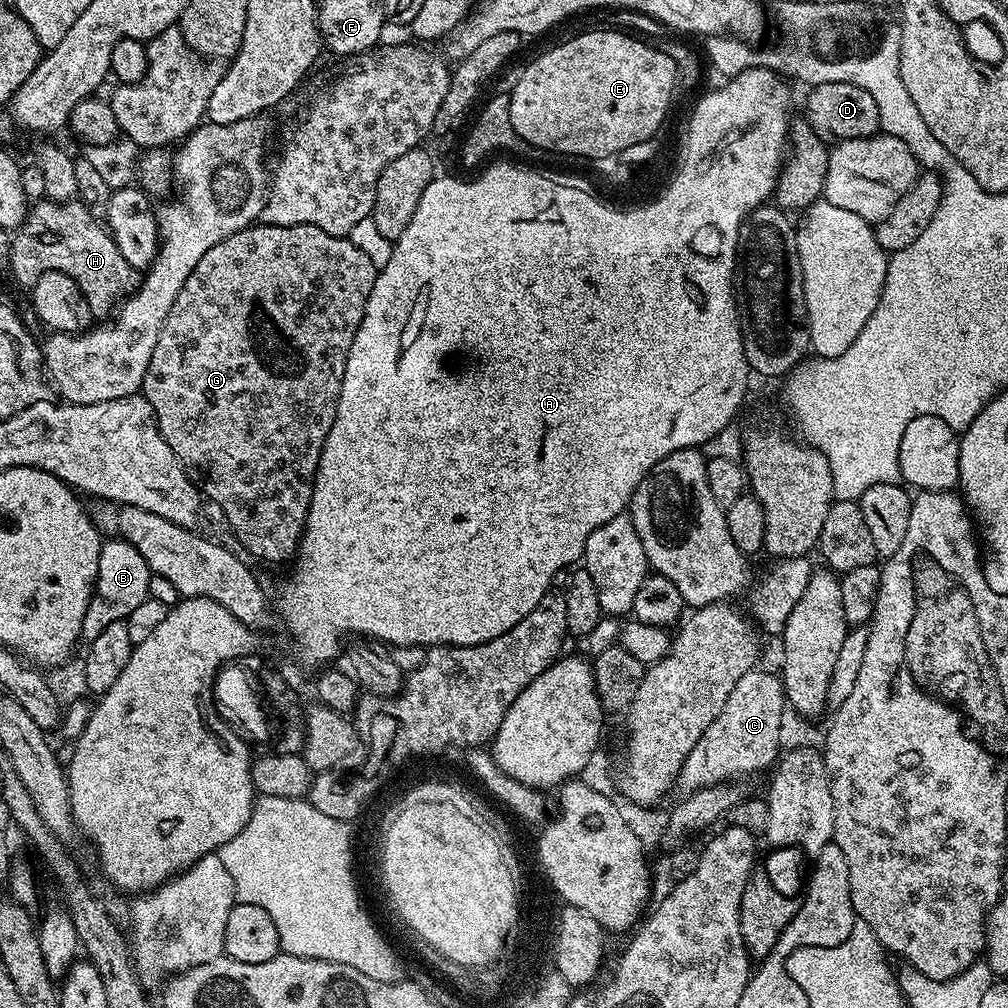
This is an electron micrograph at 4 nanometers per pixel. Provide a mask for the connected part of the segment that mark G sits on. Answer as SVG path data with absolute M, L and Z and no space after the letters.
M257 222L250 228L238 230L238 234L230 234L230 238L218 242L218 246L210 246L210 250L206 250L202 258L198 258L198 266L190 270L186 286L182 286L178 298L174 298L170 314L166 314L162 334L158 334L158 343L155 344L154 354L150 358L150 366L146 366L142 395L154 410L156 425L162 438L166 438L166 446L174 450L180 465L194 478L201 493L207 499L209 496L220 507L220 512L228 519L237 542L250 555L257 556L260 560L291 561L297 555L304 533L304 520L310 510L312 485L316 483L322 446L330 434L330 426L334 422L338 406L346 358L350 354L354 334L358 334L358 326L366 310L366 298L370 298L377 271L374 262L370 262L370 258L363 250L358 250L358 246L354 246L351 239L326 234L326 230L318 230L318 226L274 226Z

